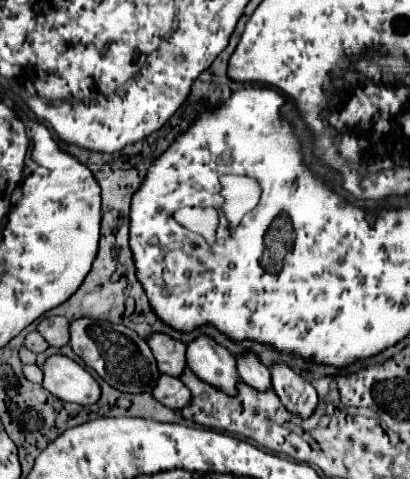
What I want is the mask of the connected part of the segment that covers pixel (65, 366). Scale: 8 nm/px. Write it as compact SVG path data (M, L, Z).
M54 355L44 363L44 389L62 401L78 405L94 405L100 401L100 383L76 361Z

